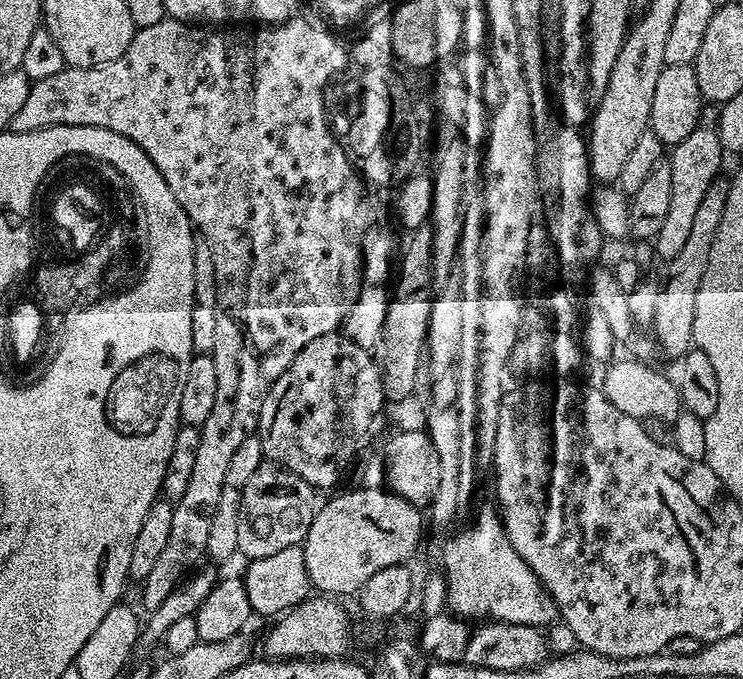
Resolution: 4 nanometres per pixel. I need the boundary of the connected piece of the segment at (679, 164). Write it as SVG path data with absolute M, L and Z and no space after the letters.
M712 126L696 128L687 138L682 138L682 142L678 142L671 149L668 165L670 179L674 182L674 191L670 194L670 210L666 210L666 222L662 222L662 230L654 238L655 255L661 261L673 260L682 250L686 238L690 235L702 197L721 175L720 163L724 159L726 159L724 147L720 145L718 134Z

